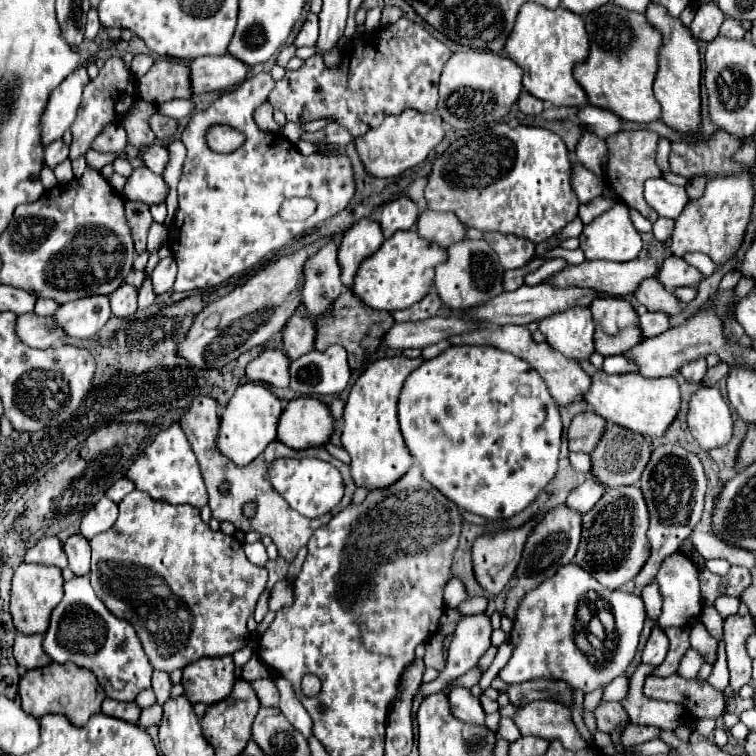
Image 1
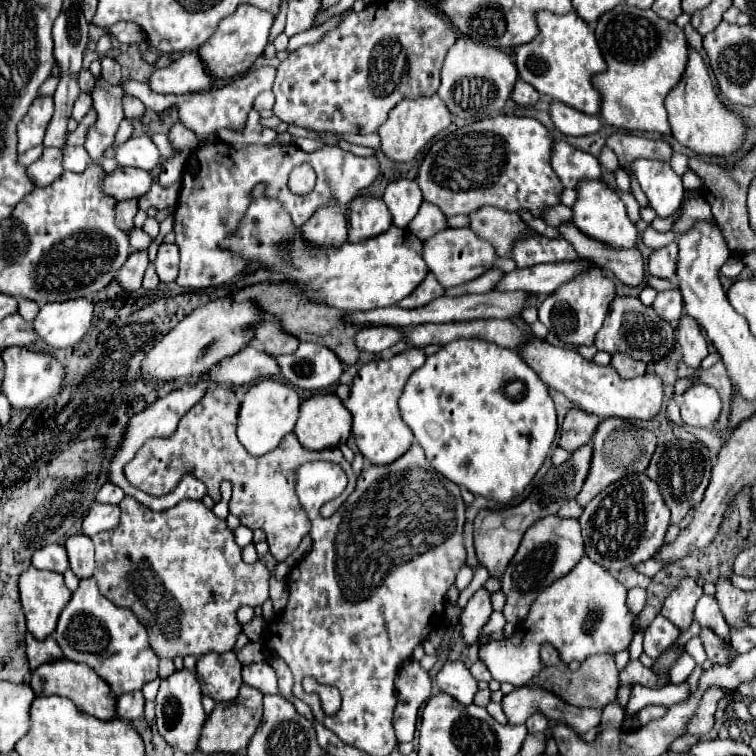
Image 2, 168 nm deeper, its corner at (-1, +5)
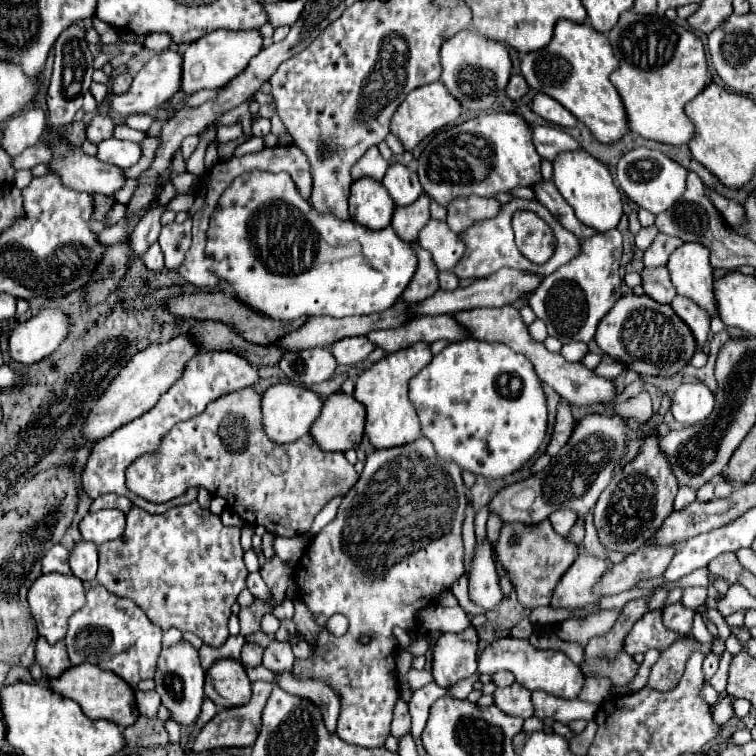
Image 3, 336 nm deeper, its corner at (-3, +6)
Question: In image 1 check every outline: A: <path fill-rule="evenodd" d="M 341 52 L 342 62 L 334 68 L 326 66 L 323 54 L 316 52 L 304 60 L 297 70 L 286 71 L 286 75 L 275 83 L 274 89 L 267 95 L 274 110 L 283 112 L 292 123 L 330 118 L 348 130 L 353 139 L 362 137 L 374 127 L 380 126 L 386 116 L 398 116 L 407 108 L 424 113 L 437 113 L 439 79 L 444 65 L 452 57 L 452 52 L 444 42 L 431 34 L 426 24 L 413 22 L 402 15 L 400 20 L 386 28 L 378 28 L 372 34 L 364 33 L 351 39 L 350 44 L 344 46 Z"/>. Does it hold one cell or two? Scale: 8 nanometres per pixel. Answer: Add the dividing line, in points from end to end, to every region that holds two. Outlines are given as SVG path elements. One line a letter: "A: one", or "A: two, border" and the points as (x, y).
A: one

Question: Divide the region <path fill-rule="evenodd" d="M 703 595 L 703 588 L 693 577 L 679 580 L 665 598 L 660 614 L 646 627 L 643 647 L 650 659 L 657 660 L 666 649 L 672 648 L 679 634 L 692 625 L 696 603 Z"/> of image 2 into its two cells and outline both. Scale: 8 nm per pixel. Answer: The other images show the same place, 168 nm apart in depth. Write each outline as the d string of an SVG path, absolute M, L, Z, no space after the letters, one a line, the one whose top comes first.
M684 576L665 598L660 615L676 625L681 632L685 631L694 622L695 606L703 595L703 588L696 583L696 580Z
M658 614L653 622L646 627L644 633L643 647L645 654L650 659L657 660L666 649L672 648L680 633L682 632L676 625Z

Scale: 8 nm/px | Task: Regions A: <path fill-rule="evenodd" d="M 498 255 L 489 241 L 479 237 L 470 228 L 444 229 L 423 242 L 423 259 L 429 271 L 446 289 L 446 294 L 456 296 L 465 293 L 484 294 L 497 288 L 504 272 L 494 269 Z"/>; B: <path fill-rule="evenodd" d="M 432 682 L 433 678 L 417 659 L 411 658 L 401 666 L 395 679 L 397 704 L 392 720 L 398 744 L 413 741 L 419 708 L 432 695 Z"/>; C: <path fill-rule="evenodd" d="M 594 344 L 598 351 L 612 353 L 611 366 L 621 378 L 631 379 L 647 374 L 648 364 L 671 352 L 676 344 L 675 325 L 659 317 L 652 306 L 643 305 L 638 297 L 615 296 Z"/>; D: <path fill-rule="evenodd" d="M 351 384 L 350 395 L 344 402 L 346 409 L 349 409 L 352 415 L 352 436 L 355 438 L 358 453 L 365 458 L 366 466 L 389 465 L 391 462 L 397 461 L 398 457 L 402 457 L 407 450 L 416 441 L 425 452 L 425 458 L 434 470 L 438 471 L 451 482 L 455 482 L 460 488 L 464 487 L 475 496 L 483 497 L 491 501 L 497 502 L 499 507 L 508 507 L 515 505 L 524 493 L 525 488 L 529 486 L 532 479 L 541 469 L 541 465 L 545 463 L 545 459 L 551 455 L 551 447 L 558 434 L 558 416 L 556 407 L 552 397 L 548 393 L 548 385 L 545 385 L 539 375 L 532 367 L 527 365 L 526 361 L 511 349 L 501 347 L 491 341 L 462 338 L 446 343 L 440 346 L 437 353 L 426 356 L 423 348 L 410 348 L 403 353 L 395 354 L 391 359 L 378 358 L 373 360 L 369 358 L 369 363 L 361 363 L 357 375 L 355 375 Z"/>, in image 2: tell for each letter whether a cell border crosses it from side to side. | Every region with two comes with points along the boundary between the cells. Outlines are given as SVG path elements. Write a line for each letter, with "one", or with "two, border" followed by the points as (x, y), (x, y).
A: two, border (493, 269), (490, 268), (481, 276), (474, 278), (468, 283), (446, 290)
B: one
C: two, border (612, 354), (618, 351), (628, 352), (635, 358), (642, 359), (648, 363)
D: two, border (426, 356), (422, 365), (408, 377), (397, 400), (399, 414), (415, 440)

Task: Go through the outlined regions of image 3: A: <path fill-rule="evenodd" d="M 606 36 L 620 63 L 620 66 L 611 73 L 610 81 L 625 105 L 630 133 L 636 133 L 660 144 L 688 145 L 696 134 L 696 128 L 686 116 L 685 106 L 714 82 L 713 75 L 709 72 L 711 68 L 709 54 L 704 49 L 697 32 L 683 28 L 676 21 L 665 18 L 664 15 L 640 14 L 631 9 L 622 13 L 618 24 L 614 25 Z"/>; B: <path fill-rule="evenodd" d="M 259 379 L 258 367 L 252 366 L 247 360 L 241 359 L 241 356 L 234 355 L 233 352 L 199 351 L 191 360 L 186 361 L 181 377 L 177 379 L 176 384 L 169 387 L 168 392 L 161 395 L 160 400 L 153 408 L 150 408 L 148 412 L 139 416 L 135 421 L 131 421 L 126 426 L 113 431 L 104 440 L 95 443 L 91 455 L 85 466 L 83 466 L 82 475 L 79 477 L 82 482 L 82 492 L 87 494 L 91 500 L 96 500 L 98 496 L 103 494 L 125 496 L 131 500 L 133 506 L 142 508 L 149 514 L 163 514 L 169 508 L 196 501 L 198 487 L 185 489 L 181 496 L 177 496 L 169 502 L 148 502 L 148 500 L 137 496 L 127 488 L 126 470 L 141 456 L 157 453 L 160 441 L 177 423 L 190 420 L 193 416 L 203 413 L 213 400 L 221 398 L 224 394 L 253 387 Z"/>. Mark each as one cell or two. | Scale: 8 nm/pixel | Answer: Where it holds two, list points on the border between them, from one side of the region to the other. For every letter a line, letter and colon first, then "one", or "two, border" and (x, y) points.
A: one
B: one

